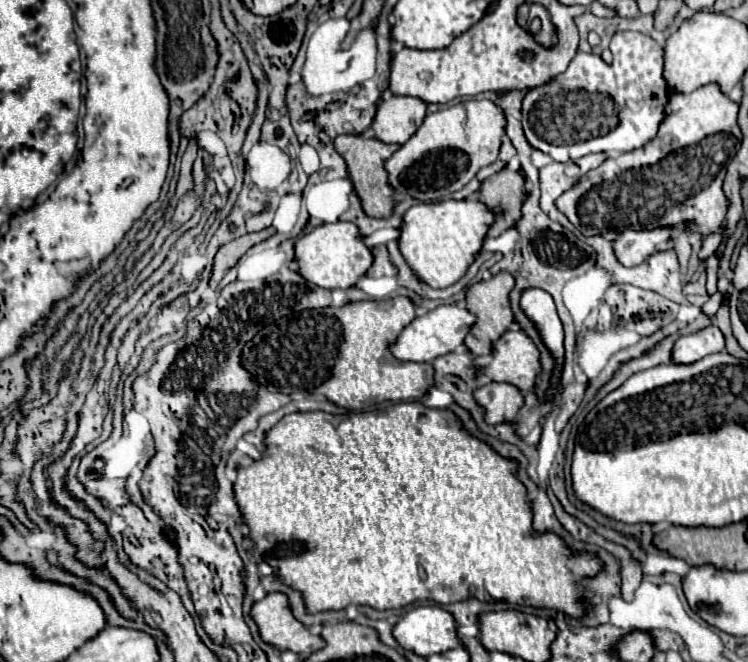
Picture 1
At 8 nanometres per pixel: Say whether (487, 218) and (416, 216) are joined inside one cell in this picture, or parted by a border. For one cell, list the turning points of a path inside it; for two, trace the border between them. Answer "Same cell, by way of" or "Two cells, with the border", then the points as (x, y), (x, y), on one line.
Same cell, by way of (451, 228)

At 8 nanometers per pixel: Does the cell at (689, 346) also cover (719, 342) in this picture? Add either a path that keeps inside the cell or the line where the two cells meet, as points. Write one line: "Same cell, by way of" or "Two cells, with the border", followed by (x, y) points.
Same cell, by way of (696, 345)

